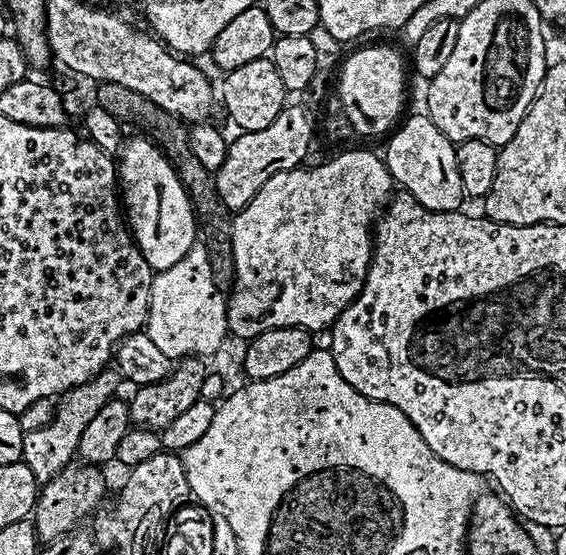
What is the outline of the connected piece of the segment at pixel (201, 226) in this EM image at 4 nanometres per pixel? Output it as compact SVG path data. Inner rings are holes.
M99 81L93 89L95 91L92 99L96 105L106 110L108 114L119 118L121 124L127 125L128 123L138 128L135 130L142 130L160 146L164 154L167 155L168 161L174 165L180 182L191 199L192 209L195 211L200 241L206 247L206 253L209 256L214 287L223 293L229 292L233 288L235 277L233 245L231 243L232 217L229 209L218 199L213 176L202 166L189 145L189 126L174 116L172 112L158 107L156 103L146 99L140 92L130 91L122 83ZM142 127L143 129L140 129Z

